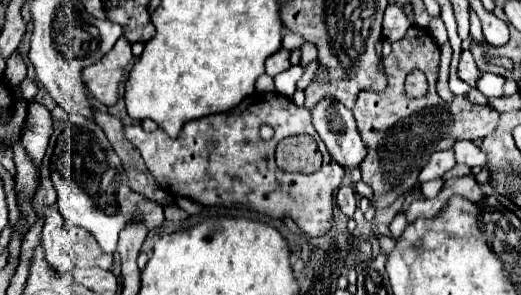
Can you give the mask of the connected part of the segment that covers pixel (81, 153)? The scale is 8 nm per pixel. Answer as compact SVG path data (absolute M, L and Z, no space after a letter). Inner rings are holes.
M70 116L70 126L58 138L50 160L50 180L56 188L56 204L64 220L92 232L104 252L116 252L120 230L136 214L142 214L150 230L162 226L164 222L162 206L130 190L120 158L114 154L112 144L108 142L102 128L84 120L82 116Z

